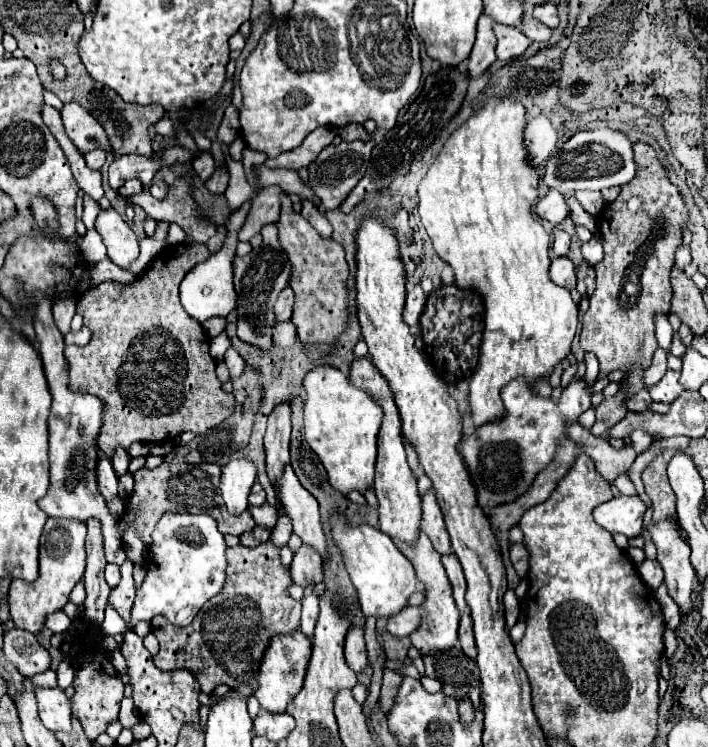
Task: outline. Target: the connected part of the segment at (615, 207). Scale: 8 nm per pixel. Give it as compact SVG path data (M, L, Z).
M636 142L634 154L638 160L636 178L622 186L620 196L612 204L606 204L602 214L606 220L600 228L604 260L594 266L596 290L582 318L580 346L584 352L592 352L598 358L598 378L634 360L640 362L642 368L650 366L658 348L654 316L670 312L670 272L674 266L674 252L682 246L682 230L688 222L688 206L678 186L670 182L670 172L656 148L646 142Z

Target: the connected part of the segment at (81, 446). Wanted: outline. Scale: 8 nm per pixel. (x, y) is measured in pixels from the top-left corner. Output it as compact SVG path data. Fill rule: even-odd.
M36 294L36 338L38 350L44 364L46 380L52 394L52 414L48 420L50 430L50 490L38 502L38 506L56 518L76 518L86 522L88 518L98 518L102 522L102 536L104 536L104 556L106 562L122 566L126 562L126 554L122 550L122 540L118 532L118 518L114 518L106 506L104 496L100 496L98 480L96 480L96 464L98 464L98 448L96 438L100 436L102 416L104 416L104 402L98 396L86 392L74 392L70 388L68 378L68 362L64 358L64 336L56 328L52 320L52 304L46 296Z

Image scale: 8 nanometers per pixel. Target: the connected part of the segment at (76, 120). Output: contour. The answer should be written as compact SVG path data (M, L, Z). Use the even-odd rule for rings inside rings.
M68 102L62 108L62 124L66 136L76 144L76 148L86 154L94 148L104 148L110 152L108 138L102 126L76 102Z

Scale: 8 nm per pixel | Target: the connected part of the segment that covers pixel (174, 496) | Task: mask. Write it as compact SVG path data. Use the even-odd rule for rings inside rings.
M162 464L154 470L140 468L134 472L134 492L130 496L134 504L142 510L134 520L134 526L140 538L150 546L150 534L154 524L164 512L192 512L192 514L208 514L218 522L222 534L236 534L240 536L246 530L254 528L254 520L248 512L242 516L232 516L224 508L224 500L220 496L220 466L218 464Z

